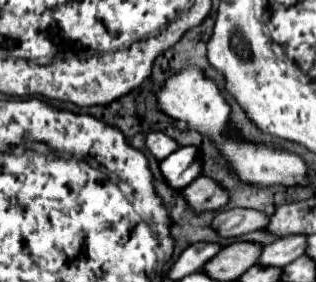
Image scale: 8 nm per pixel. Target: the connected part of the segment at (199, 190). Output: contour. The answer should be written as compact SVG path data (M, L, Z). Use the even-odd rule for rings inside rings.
M200 176L196 178L192 184L188 184L188 188L182 190L184 192L184 198L190 202L190 206L196 210L196 212L204 212L204 210L220 210L224 204L230 202L230 194L228 190L208 178L208 176Z

